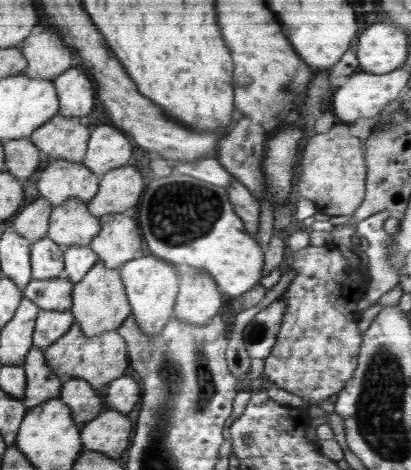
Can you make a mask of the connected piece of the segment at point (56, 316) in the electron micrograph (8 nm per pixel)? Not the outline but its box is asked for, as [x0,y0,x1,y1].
[33,309,74,348]

